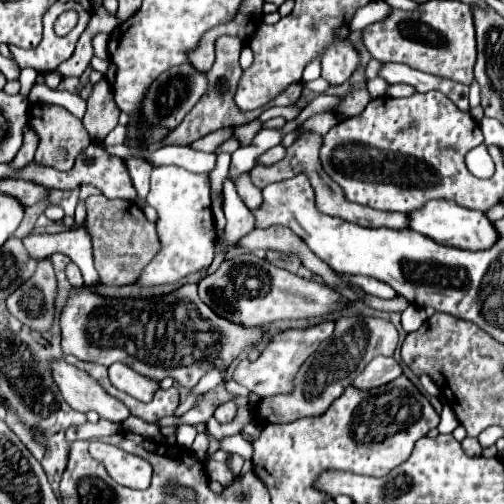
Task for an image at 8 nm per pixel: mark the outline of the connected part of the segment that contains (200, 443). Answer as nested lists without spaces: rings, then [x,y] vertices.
[[[198,433],[192,447],[190,447],[190,451],[194,453],[194,457],[198,459],[198,461],[206,461],[206,455],[209,450],[209,440],[205,433]]]

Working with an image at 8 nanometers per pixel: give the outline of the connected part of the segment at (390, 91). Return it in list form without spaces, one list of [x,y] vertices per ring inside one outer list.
[[[402,83],[390,85],[390,87],[386,89],[386,95],[388,95],[388,97],[406,97],[406,95],[412,95],[412,93],[416,93],[416,89],[414,89],[412,85],[402,85]]]

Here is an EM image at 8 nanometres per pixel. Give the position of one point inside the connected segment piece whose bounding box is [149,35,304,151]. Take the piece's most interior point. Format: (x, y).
(216, 109)

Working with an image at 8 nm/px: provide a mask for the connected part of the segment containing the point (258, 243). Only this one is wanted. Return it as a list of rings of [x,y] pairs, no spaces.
[[[272,225],[270,229],[254,229],[248,235],[244,235],[236,245],[232,245],[228,251],[236,249],[236,247],[244,247],[246,251],[258,251],[258,249],[274,249],[274,251],[282,251],[288,255],[296,255],[304,267],[308,267],[312,273],[318,273],[324,277],[324,281],[334,283],[334,285],[346,285],[344,281],[340,281],[336,277],[336,273],[318,257],[314,257],[314,253],[310,253],[306,249],[306,243],[296,237],[290,229],[282,227],[282,225]]]

